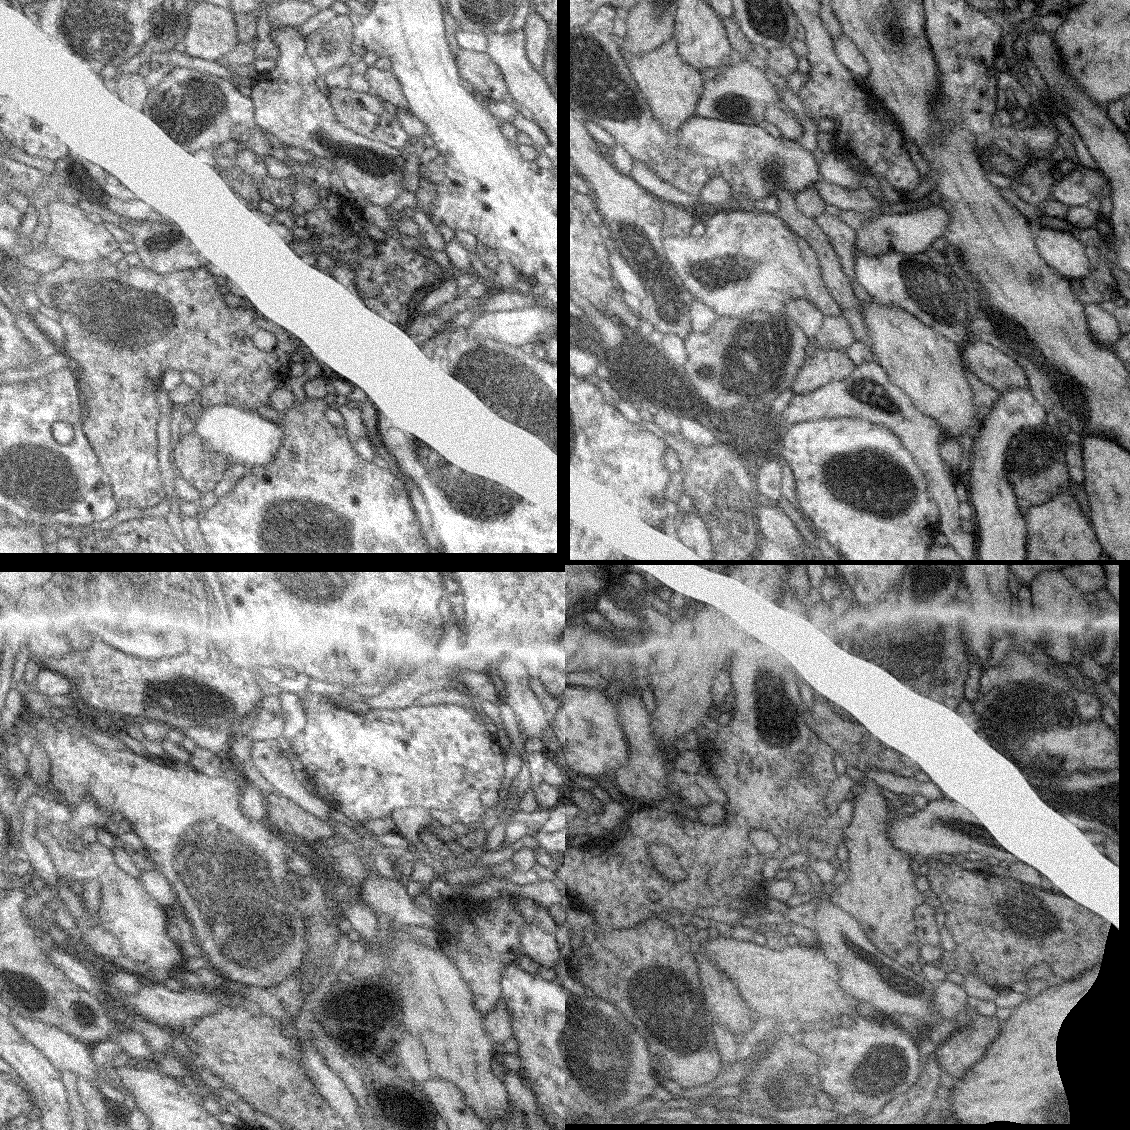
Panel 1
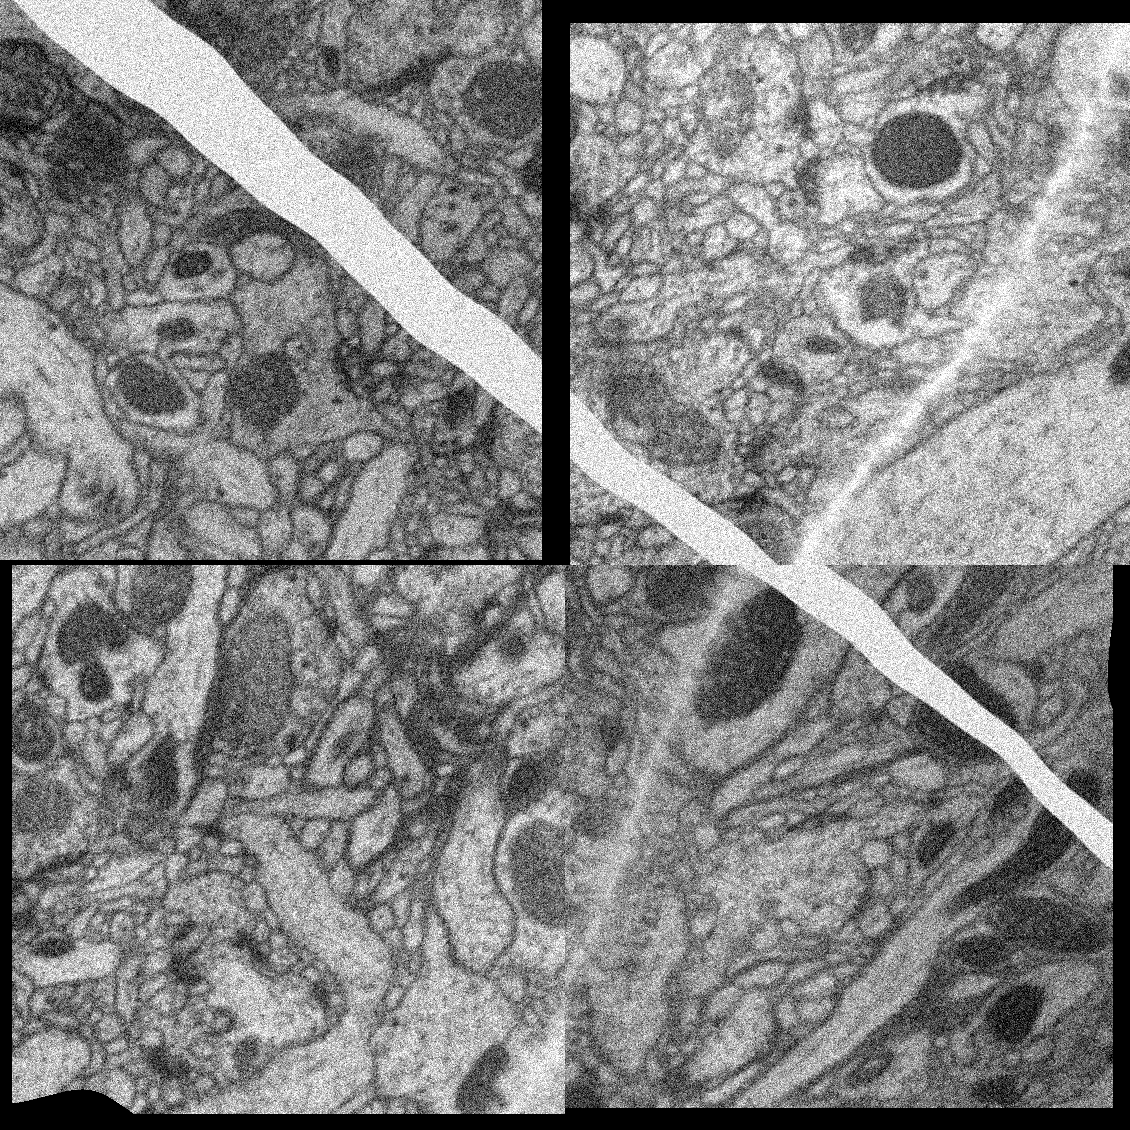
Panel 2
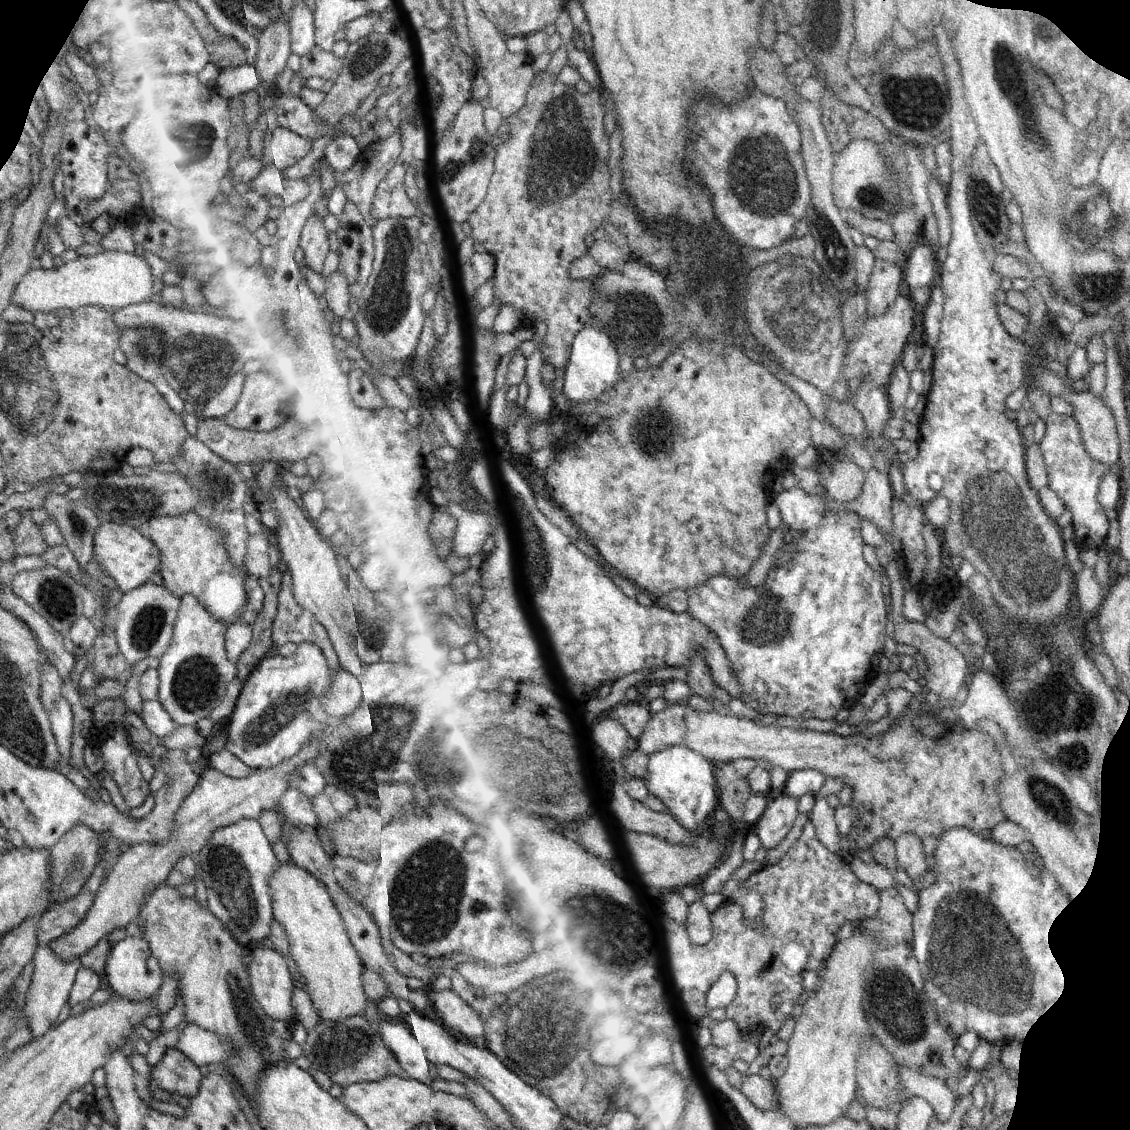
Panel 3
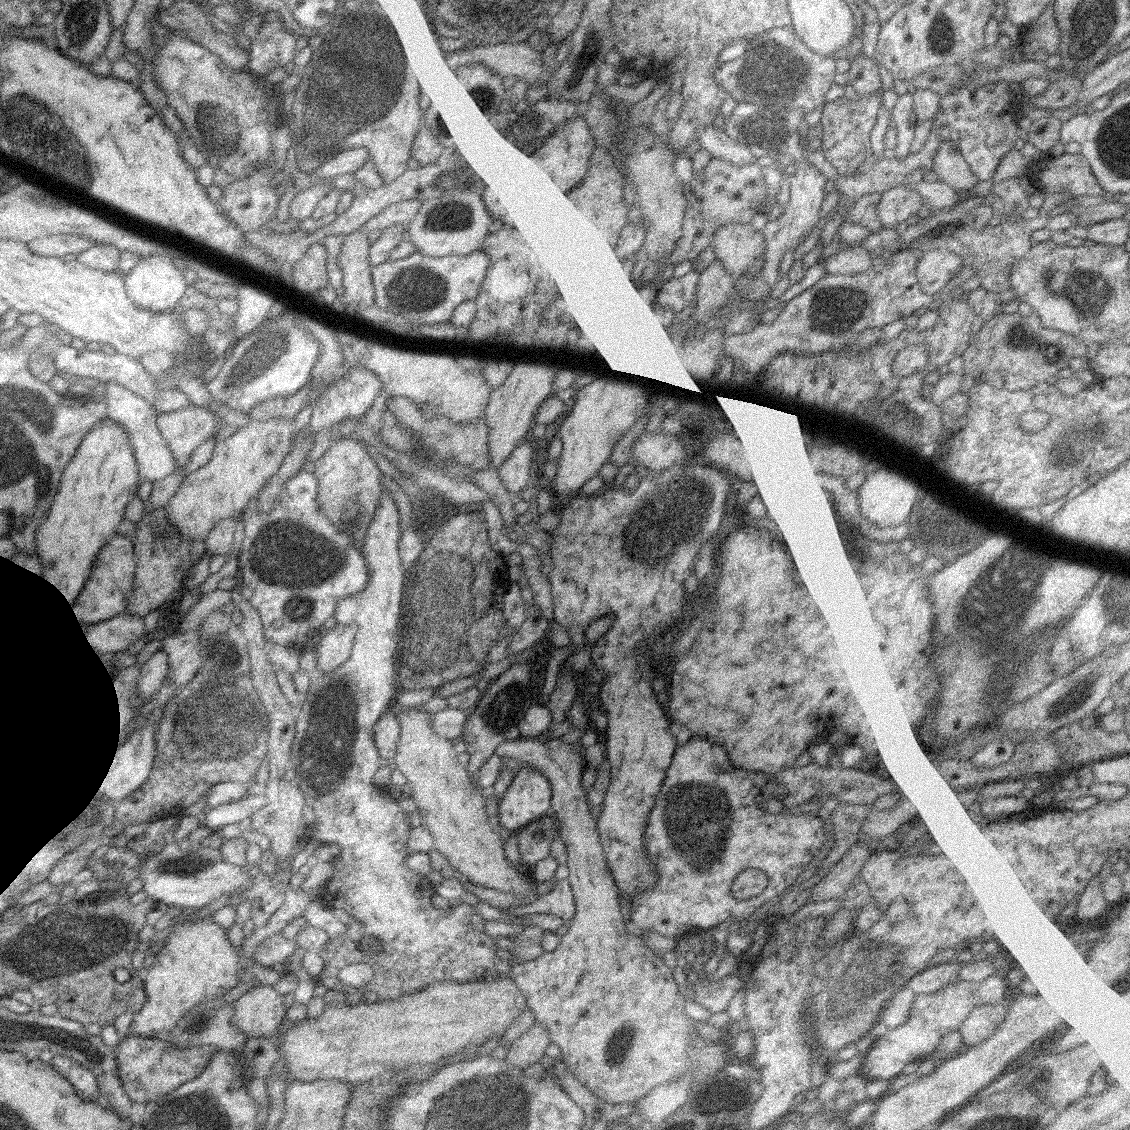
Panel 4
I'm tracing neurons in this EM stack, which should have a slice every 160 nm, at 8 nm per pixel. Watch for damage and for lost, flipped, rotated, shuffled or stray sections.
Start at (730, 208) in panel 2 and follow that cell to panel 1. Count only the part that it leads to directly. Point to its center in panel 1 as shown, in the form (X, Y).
(388, 88)

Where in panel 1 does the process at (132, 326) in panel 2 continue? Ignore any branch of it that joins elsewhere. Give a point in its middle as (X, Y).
(592, 76)

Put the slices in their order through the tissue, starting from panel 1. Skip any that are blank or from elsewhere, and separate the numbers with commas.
1, 3, 4, 2

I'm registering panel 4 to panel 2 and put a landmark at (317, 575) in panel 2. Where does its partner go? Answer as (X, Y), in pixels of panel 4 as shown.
(498, 522)

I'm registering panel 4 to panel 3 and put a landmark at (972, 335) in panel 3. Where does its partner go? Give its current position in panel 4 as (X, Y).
(1067, 842)

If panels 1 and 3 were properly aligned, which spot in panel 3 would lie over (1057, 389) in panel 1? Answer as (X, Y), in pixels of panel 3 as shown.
(261, 1032)

